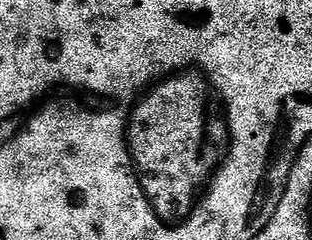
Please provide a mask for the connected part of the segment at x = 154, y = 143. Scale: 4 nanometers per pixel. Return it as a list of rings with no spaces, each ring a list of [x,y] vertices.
[[[184,70],[160,79],[131,110],[127,142],[131,159],[135,161],[135,173],[139,175],[145,198],[165,222],[186,220],[197,203],[199,183],[203,180],[203,140],[205,144],[209,136],[207,92],[206,76],[195,70]]]

